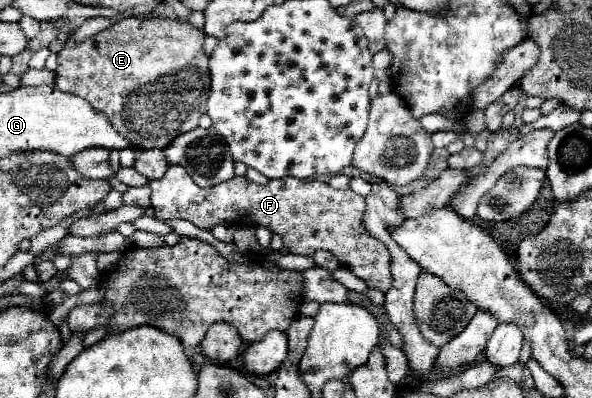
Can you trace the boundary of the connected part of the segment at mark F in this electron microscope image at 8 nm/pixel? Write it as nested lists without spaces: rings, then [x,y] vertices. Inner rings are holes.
[[[168,166],[164,178],[152,180],[152,208],[158,220],[184,218],[202,230],[212,230],[218,224],[228,226],[264,226],[278,234],[284,248],[292,254],[314,256],[316,250],[330,250],[340,266],[362,278],[370,288],[388,292],[392,288],[388,248],[372,238],[362,226],[364,198],[352,190],[334,190],[326,182],[302,178],[272,178],[268,184],[254,184],[234,176],[224,184],[200,188],[182,166]]]

